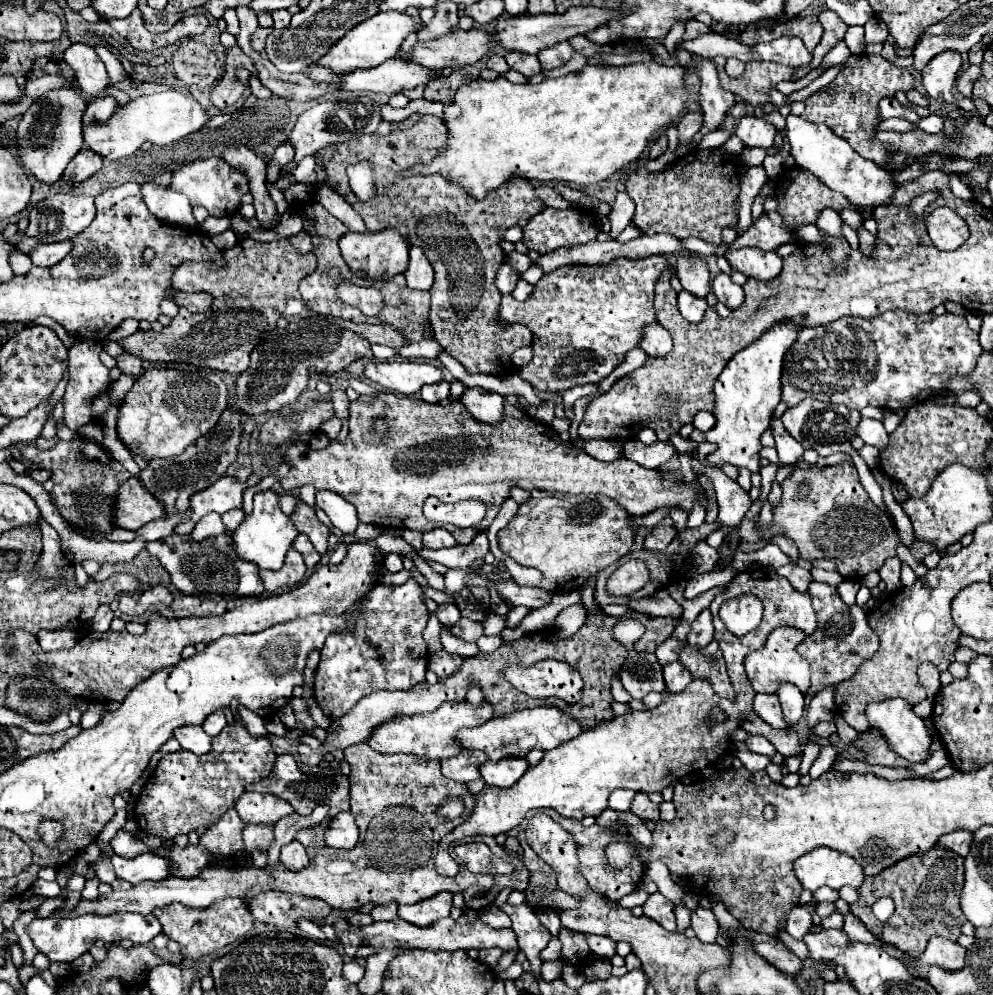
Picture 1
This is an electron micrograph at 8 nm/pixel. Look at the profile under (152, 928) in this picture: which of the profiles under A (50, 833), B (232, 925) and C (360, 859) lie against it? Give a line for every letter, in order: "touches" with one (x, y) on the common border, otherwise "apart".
A: apart
B: touches (158, 920)
C: touches (102, 915)

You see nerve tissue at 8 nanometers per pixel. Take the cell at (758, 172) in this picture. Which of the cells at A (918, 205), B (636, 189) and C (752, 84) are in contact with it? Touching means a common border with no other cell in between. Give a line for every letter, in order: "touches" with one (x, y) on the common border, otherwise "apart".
A: apart
B: touches (739, 185)
C: apart

